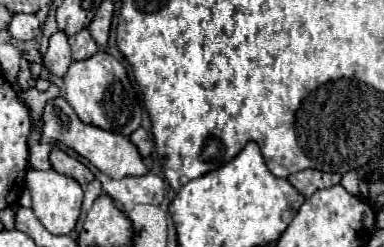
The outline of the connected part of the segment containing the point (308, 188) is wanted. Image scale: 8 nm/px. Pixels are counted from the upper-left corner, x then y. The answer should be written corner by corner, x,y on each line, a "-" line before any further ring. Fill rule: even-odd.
303,170
303,172
297,172
297,174
289,176
287,180
289,180
291,186
297,188
299,194
309,198
317,190
331,188
331,186
339,184
341,182
341,174
335,174
335,172
327,174
327,172
319,172
319,170

